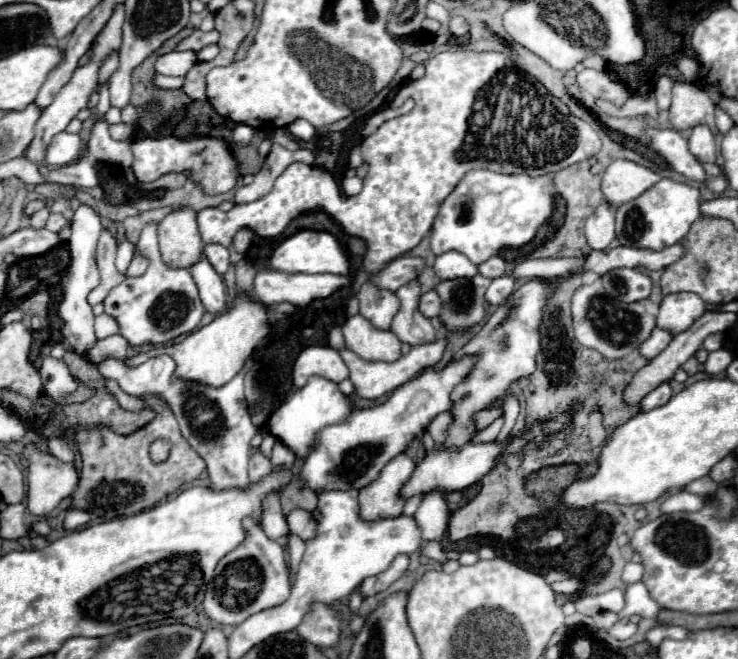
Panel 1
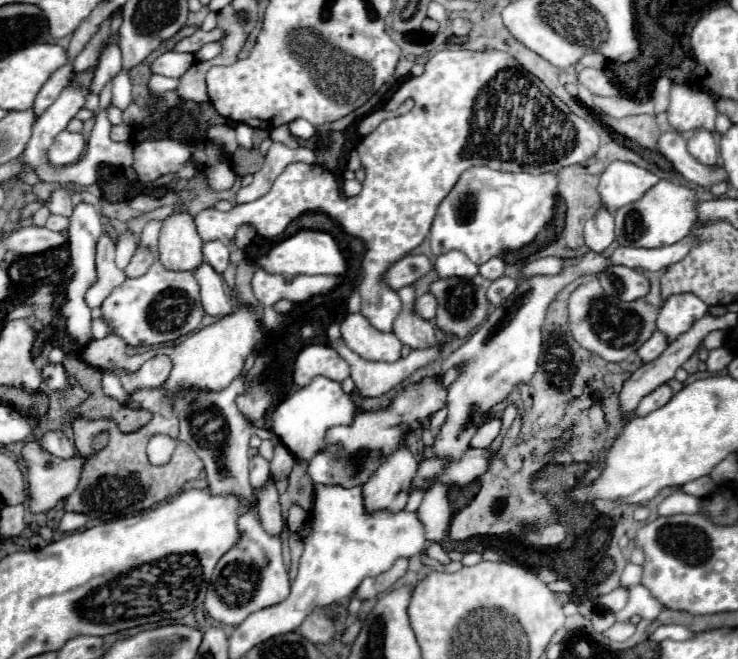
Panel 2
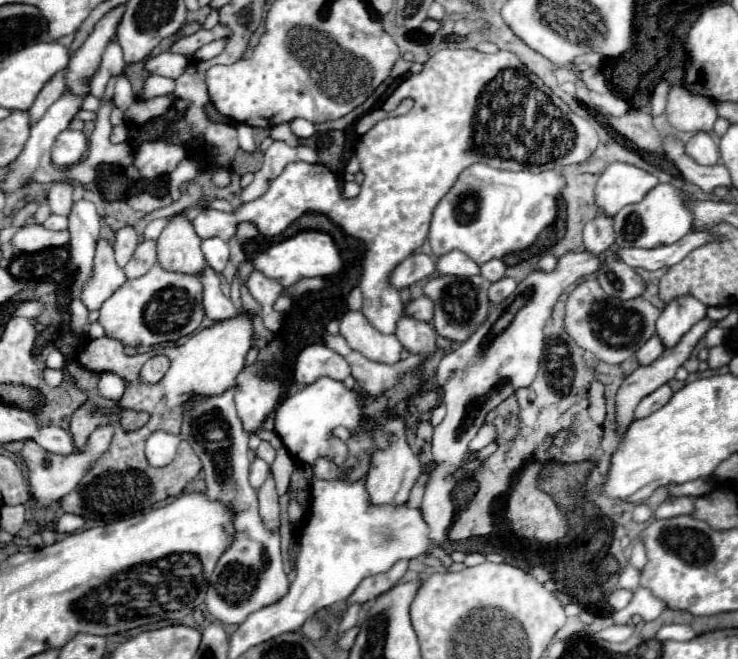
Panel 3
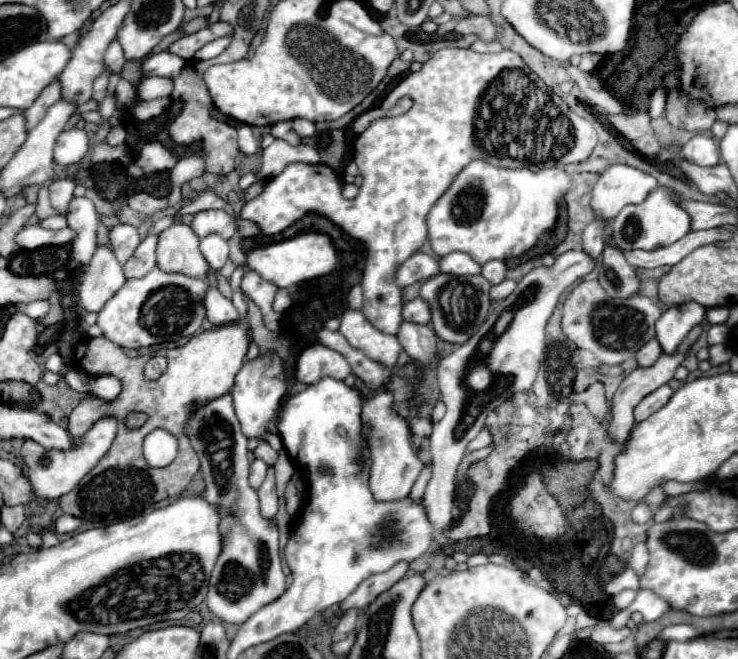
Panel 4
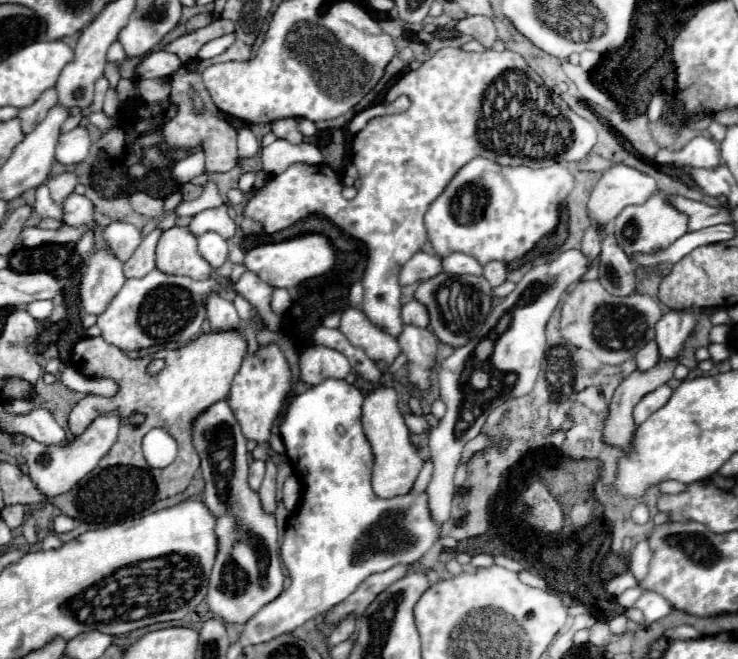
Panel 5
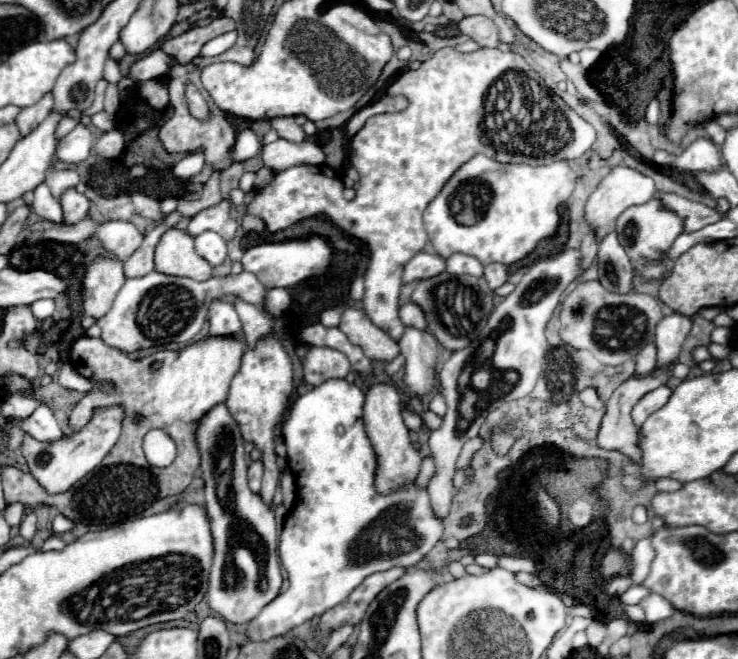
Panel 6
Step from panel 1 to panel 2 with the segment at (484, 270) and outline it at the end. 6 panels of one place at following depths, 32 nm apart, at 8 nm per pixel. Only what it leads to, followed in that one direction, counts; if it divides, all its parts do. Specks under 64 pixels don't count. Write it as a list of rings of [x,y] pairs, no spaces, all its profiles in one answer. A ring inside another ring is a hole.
[[[492,258],[480,266],[480,274],[488,280],[498,280],[504,276],[504,268],[506,268],[506,264],[502,258]]]

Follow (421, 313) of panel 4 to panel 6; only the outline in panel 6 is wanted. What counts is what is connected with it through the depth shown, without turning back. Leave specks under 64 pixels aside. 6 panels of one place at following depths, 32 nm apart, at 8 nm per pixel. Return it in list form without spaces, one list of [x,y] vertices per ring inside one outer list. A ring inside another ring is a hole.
[[[408,302],[400,308],[400,320],[406,324],[406,326],[412,326],[412,328],[418,328],[418,330],[426,330],[426,320],[424,320],[424,312],[420,312],[420,308],[416,308],[416,304]]]

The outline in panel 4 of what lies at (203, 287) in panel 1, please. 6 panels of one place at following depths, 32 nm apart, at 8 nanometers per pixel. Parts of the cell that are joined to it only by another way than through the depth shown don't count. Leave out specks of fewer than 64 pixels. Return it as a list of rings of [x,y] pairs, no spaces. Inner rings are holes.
[[[214,272],[208,274],[208,292],[206,292],[206,298],[204,298],[204,306],[206,306],[206,316],[208,320],[212,322],[212,326],[226,326],[226,324],[232,324],[232,322],[238,322],[240,316],[234,308],[234,304],[224,298],[218,288],[216,288],[216,276]]]

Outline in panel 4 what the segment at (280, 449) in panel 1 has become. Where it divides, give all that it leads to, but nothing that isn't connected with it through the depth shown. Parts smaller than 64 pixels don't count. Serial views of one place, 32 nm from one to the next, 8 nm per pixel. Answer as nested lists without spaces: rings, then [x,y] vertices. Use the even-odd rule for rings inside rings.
[[[284,450],[280,452],[280,458],[278,458],[278,462],[274,464],[274,468],[276,468],[276,488],[278,488],[278,494],[282,496],[288,480],[290,480],[292,474],[294,474],[294,464],[292,464],[292,460],[288,458],[288,454],[286,454]]]

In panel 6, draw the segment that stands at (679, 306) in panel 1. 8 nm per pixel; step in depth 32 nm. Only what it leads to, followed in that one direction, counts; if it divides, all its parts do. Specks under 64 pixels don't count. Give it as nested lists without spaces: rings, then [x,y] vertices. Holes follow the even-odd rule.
[[[670,314],[666,316],[658,326],[656,326],[656,350],[658,350],[658,360],[654,370],[664,370],[676,364],[680,348],[684,338],[688,336],[692,328],[692,322],[684,314]]]

